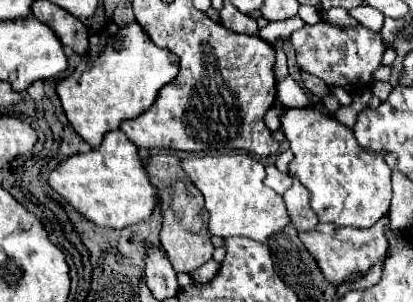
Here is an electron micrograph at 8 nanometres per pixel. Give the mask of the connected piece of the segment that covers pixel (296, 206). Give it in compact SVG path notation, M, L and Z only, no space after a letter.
M293 178L293 184L283 194L283 200L287 206L289 218L297 230L311 230L319 222L309 206L309 190L297 178Z

